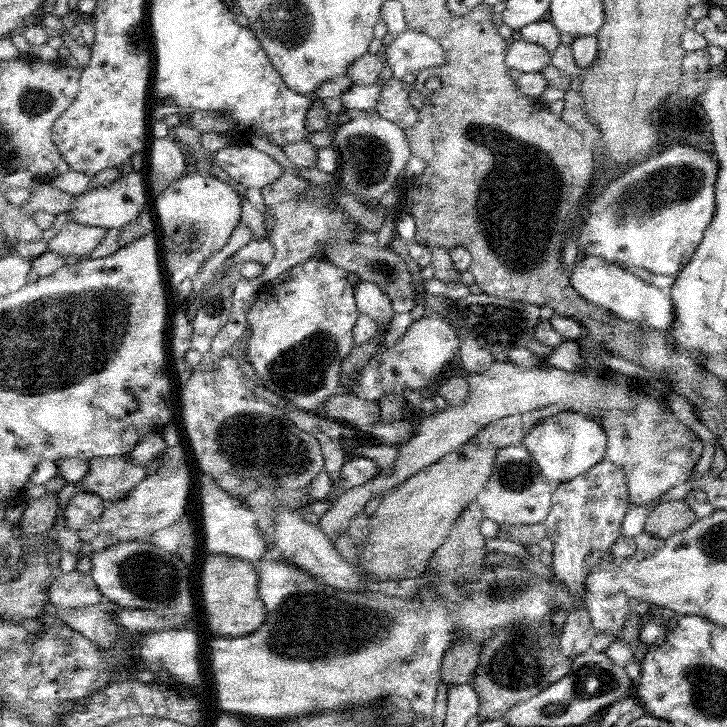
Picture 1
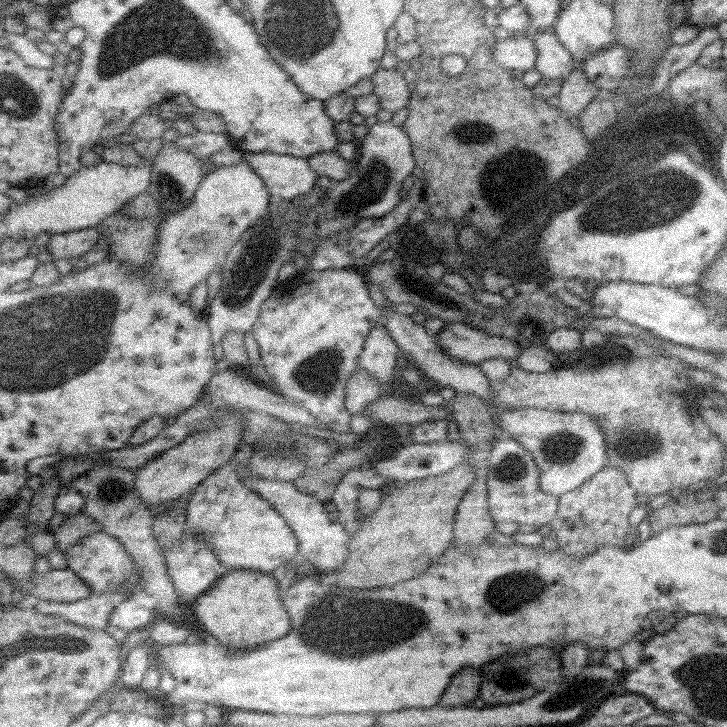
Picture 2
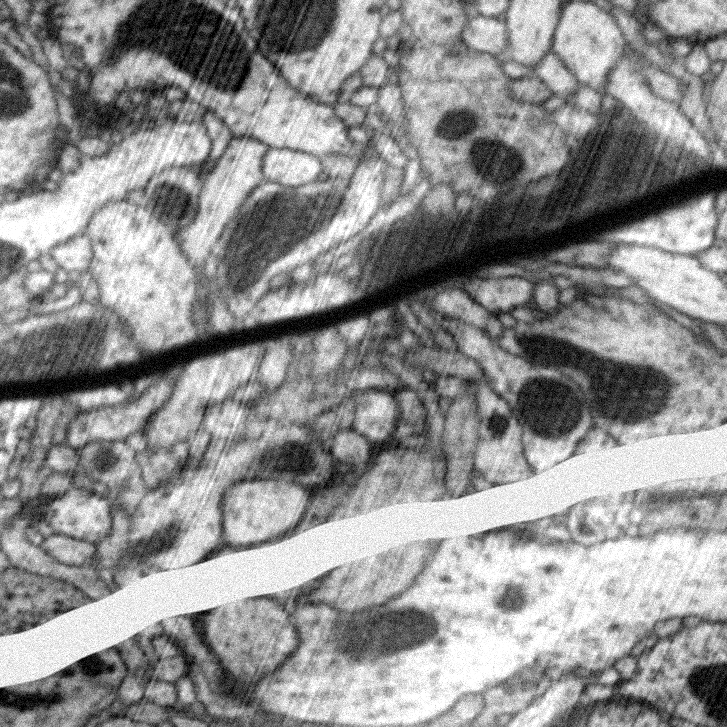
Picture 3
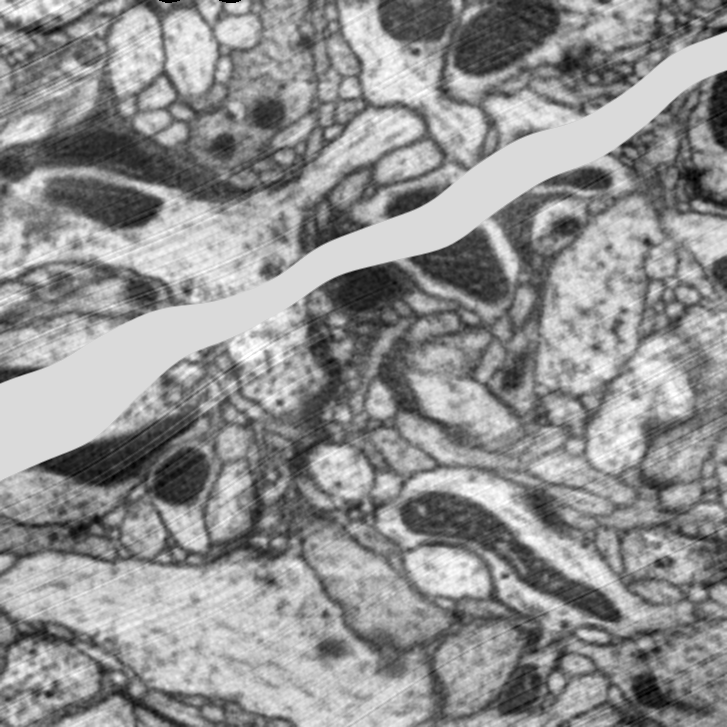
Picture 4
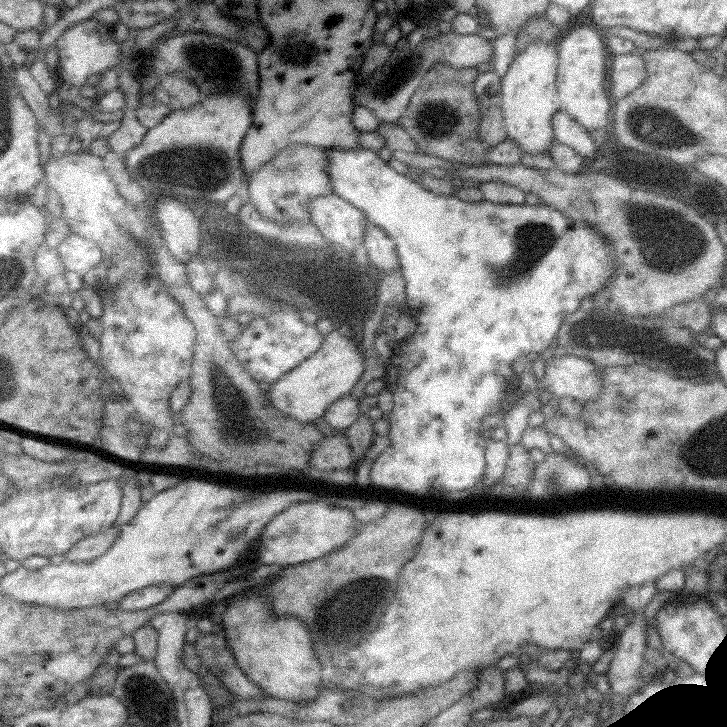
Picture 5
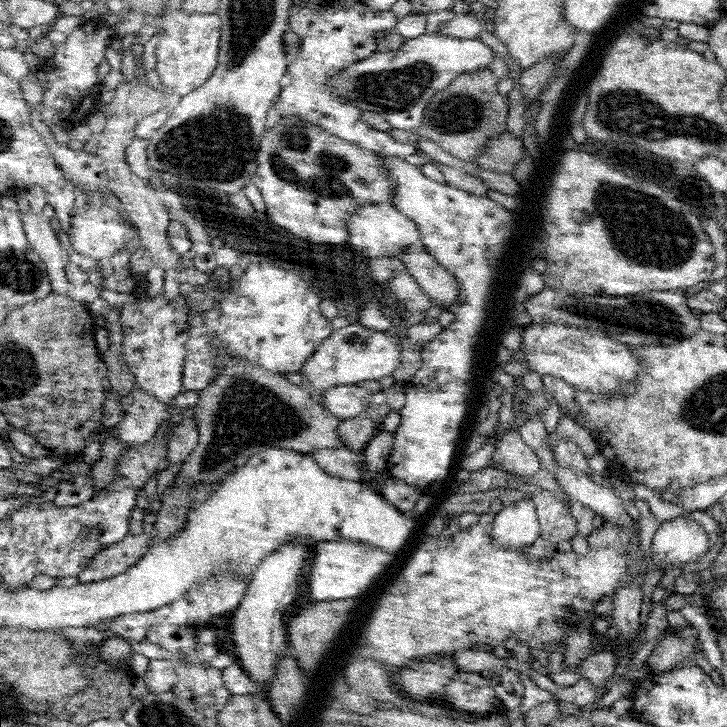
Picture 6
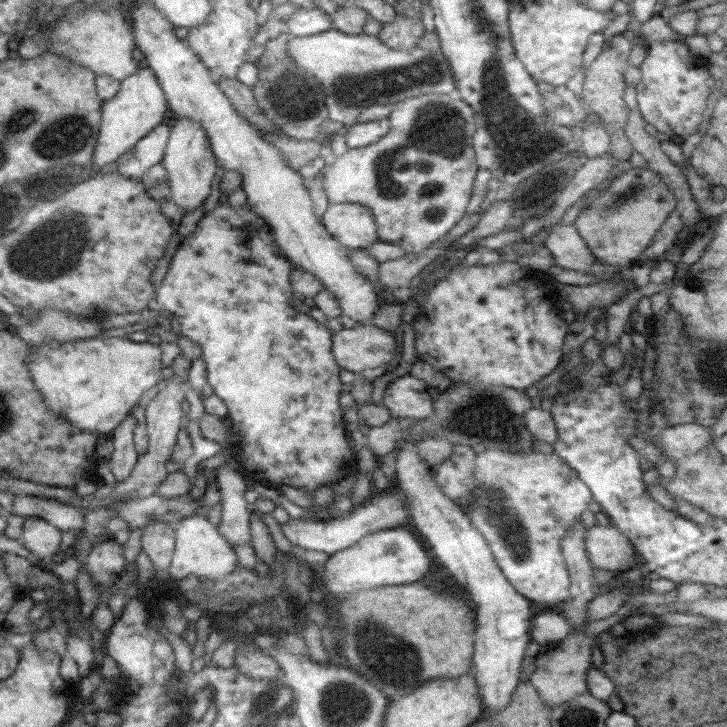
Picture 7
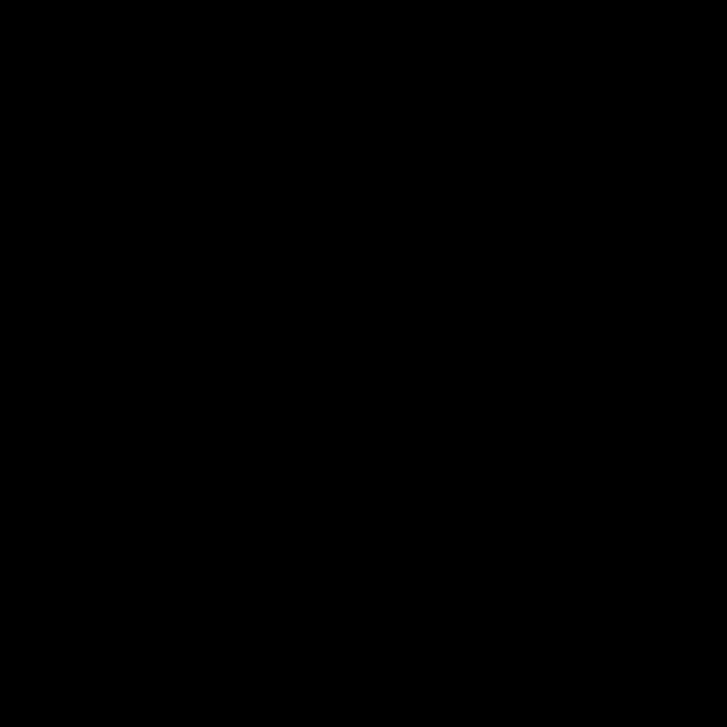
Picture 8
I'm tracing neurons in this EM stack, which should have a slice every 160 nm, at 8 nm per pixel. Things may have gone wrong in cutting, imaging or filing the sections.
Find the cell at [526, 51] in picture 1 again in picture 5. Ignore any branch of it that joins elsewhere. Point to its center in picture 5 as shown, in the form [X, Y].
[389, 92]

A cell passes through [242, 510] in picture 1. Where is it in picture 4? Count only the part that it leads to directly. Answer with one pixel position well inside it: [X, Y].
[445, 571]

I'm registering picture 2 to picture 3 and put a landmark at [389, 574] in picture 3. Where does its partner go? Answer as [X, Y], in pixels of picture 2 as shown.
[386, 569]

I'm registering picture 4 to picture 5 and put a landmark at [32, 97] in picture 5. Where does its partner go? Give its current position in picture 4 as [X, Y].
[701, 104]

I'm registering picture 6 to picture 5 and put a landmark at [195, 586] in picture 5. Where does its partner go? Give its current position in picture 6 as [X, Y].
[216, 617]

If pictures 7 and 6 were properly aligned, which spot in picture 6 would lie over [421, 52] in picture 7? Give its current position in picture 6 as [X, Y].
[315, 57]

